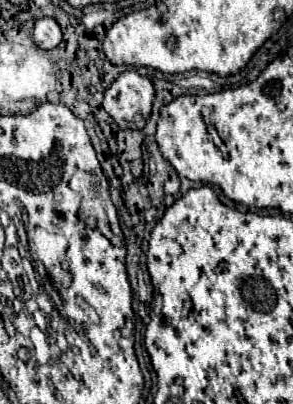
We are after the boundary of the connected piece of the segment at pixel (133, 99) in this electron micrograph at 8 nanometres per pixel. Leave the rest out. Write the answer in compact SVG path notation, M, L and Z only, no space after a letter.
M135 71L121 73L105 91L103 109L123 129L143 129L153 105L153 83Z

